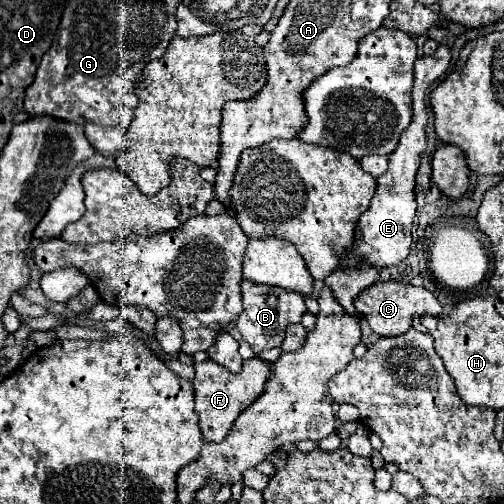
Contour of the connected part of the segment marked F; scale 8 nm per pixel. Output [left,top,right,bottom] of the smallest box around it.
[192,356,272,442]

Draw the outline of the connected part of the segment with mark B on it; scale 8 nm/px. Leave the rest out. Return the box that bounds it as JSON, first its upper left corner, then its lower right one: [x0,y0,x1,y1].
[236,280,306,354]

